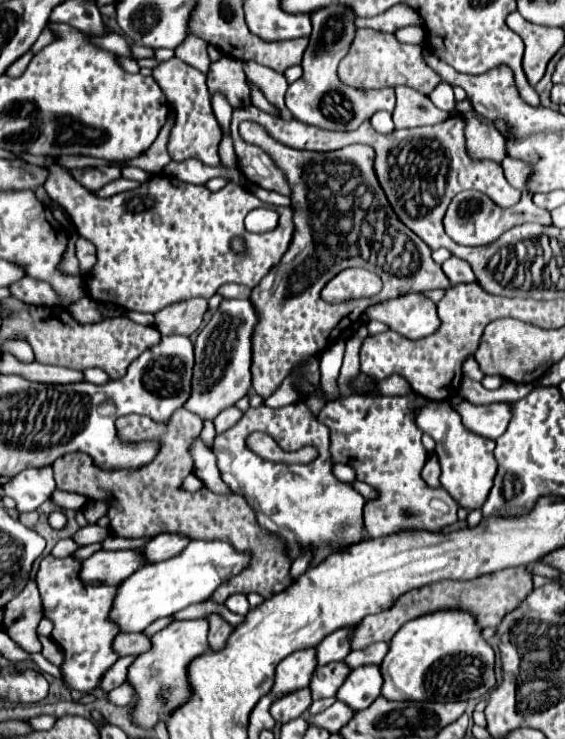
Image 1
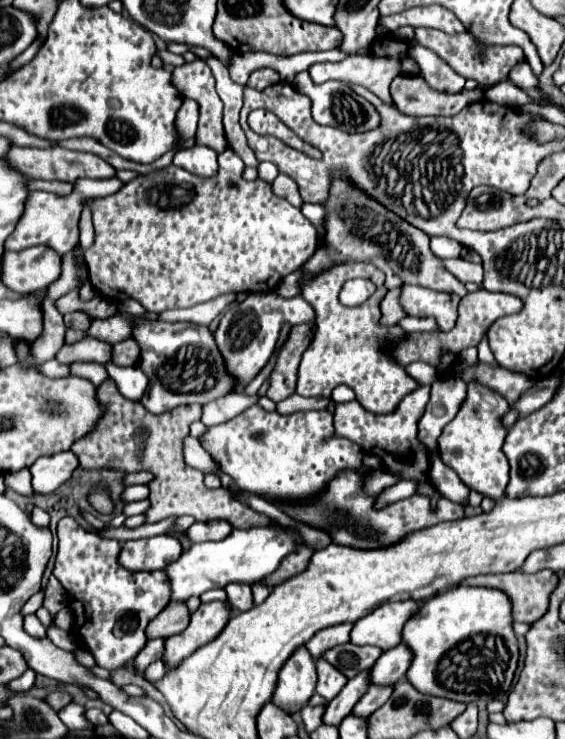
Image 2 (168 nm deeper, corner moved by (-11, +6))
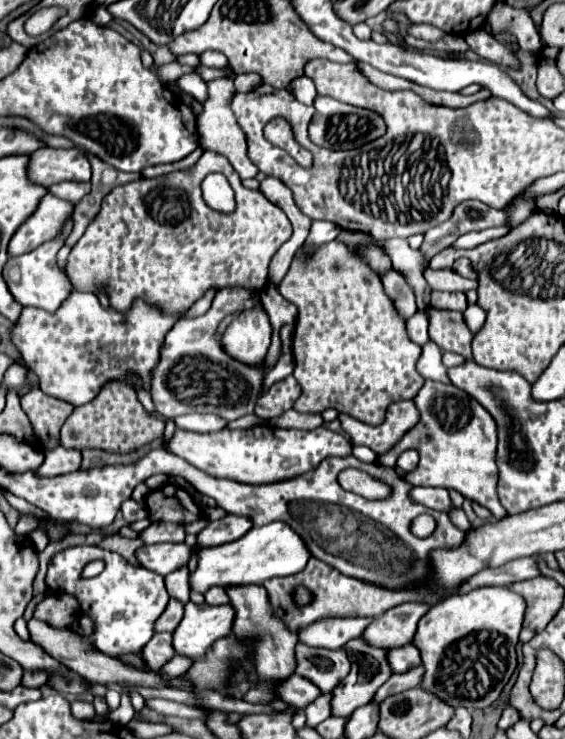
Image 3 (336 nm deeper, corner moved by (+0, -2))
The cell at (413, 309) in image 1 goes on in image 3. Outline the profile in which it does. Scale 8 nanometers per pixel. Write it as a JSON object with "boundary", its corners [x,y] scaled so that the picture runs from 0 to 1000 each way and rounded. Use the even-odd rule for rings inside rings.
{"boundary":[[[759,419],[759,457],[781,471],[816,479],[823,487],[834,487],[834,460],[837,452],[827,444],[819,425],[791,419]]]}

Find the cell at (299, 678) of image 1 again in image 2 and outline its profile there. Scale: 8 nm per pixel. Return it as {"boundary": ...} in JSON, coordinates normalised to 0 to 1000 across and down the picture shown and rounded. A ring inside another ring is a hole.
{"boundary":[[[598,844],[595,850],[577,850],[573,855],[559,855],[559,861],[552,861],[552,866],[545,866],[545,871],[538,874],[556,893],[566,893],[573,882],[581,882],[584,877],[616,869],[616,850],[623,850],[623,844]]]}

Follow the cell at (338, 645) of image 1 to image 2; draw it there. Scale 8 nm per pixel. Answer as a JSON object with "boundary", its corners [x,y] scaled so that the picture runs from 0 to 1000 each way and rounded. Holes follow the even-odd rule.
{"boundary":[[[733,812],[719,815],[687,815],[669,820],[662,828],[651,834],[637,836],[627,842],[627,850],[619,855],[619,869],[634,874],[673,874],[676,880],[704,874],[708,866],[708,853],[715,842],[740,828],[743,817]]]}

